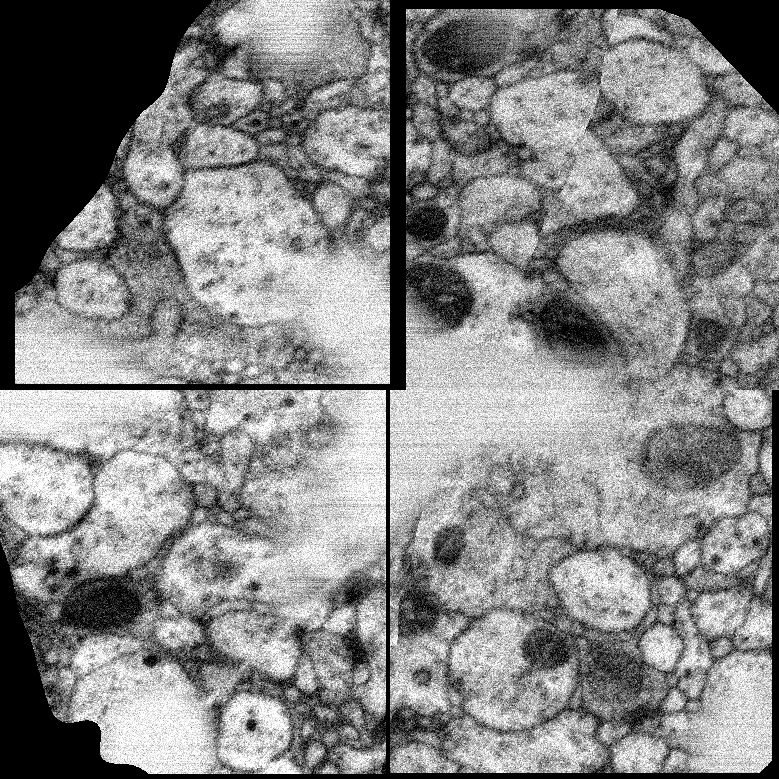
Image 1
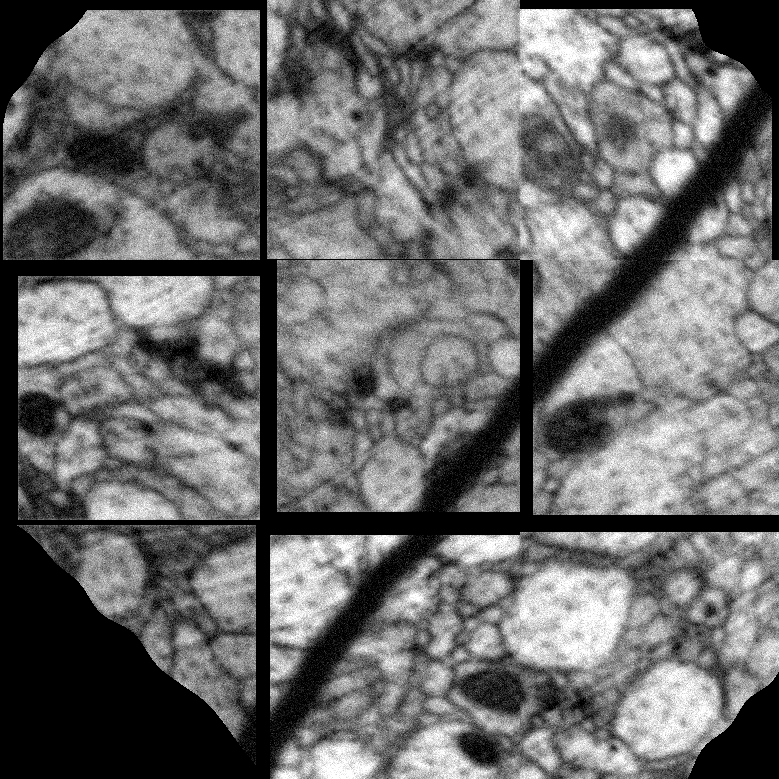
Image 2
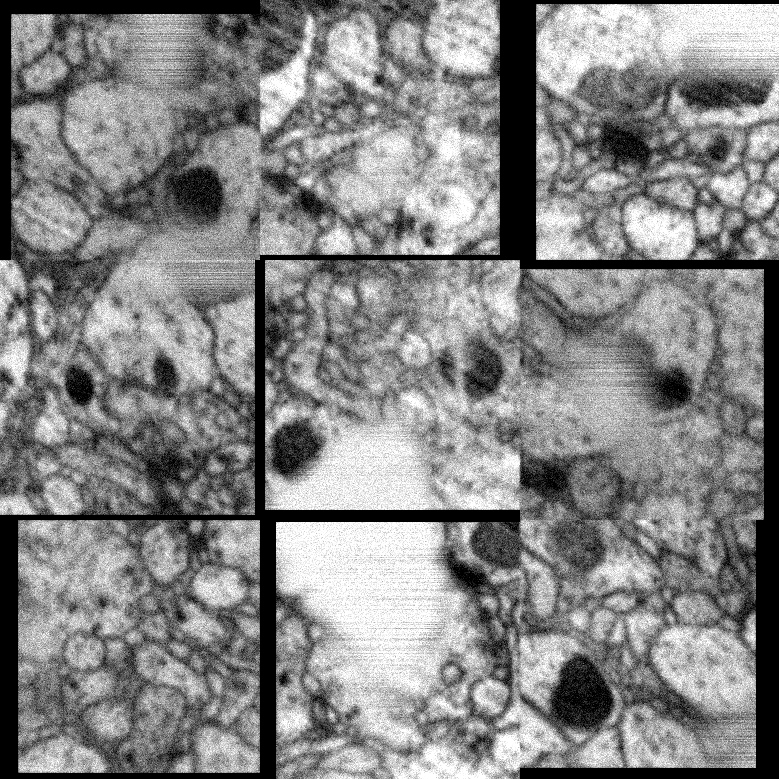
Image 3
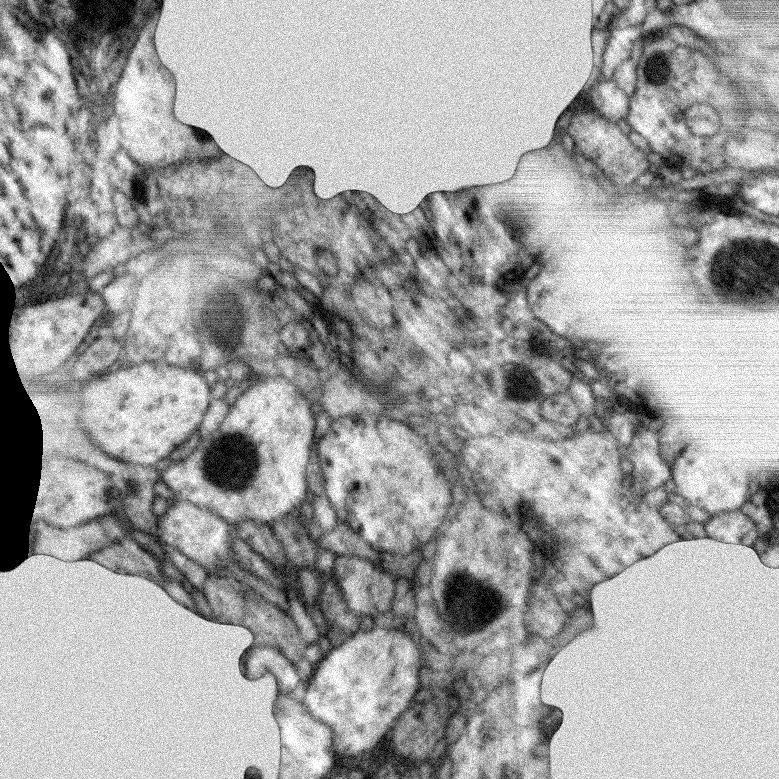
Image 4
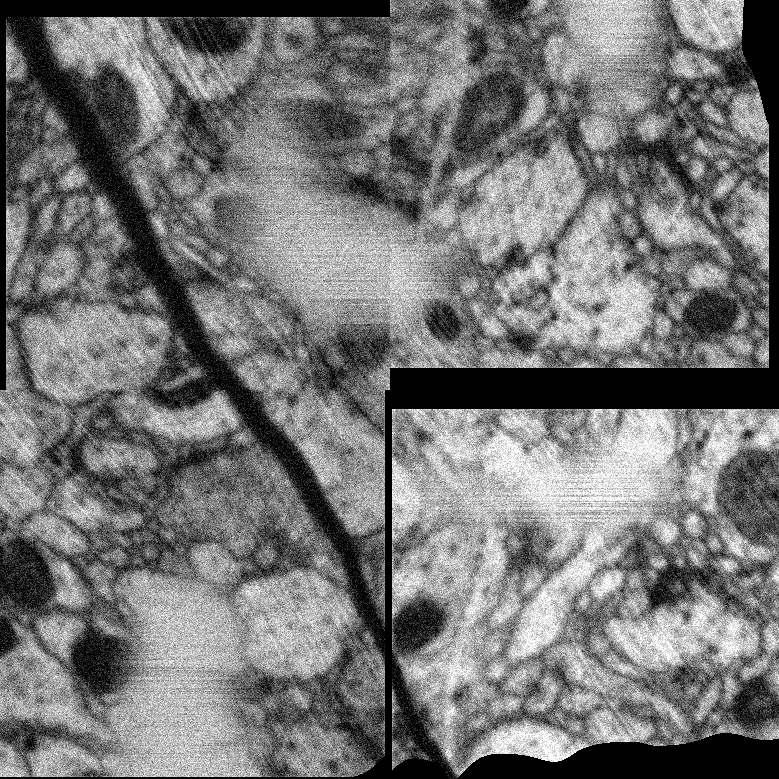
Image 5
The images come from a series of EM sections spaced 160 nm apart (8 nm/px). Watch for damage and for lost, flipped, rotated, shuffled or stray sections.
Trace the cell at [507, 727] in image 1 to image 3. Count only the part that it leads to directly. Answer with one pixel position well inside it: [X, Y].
[599, 53]

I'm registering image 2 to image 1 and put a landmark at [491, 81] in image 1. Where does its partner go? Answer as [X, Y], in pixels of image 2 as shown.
[513, 662]

